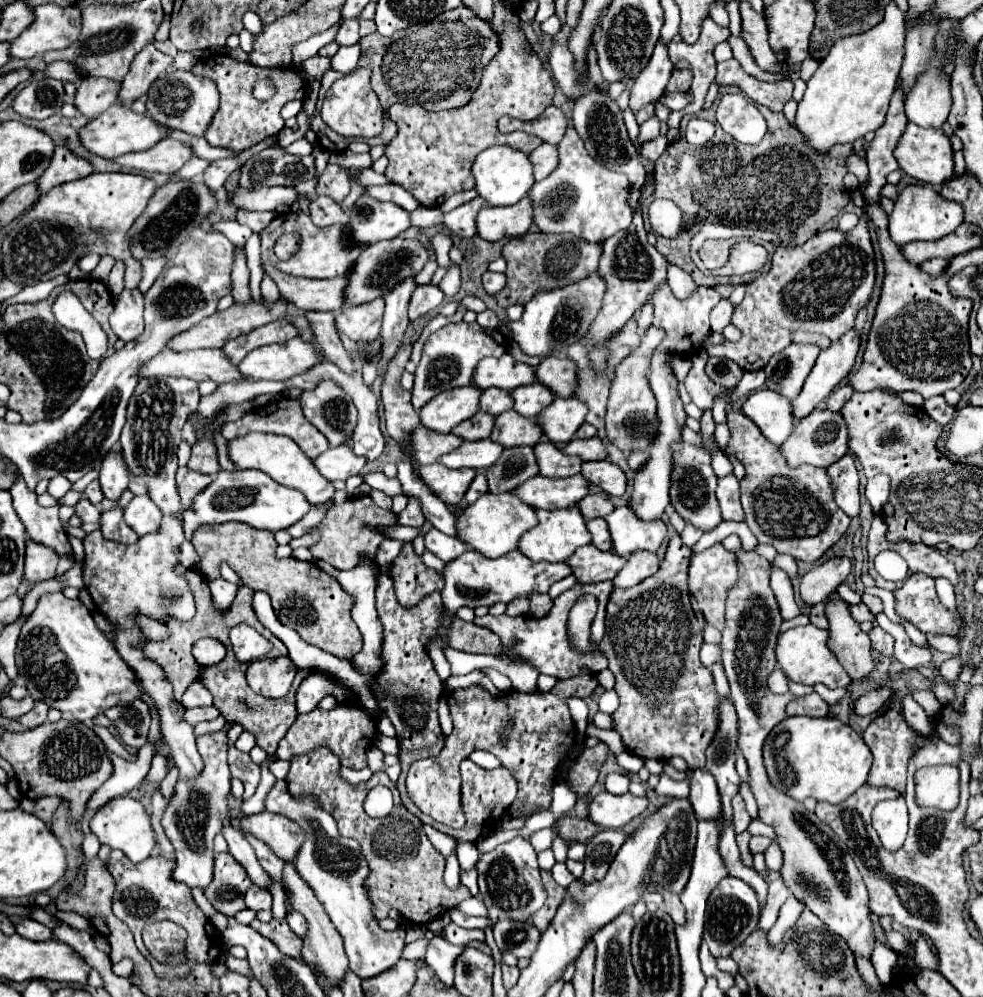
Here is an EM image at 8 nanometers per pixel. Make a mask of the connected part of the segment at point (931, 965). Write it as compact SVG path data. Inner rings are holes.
M919 938L915 942L915 958L913 958L913 962L915 962L917 970L935 970L935 972L939 972L935 952L929 948L925 938Z

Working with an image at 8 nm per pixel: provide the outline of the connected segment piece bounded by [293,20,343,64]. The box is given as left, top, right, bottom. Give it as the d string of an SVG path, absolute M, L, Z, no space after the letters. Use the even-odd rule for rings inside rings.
M339 20L339 24L335 24L331 30L321 32L321 34L315 34L315 36L311 36L311 38L305 40L305 42L295 44L295 46L293 46L293 64L305 62L307 58L315 56L315 54L319 52L319 48L323 48L325 44L329 44L331 40L335 40L337 30L341 28L341 24L343 24L343 20Z

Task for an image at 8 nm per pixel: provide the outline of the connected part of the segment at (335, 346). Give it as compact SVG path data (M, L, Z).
M307 312L305 314L313 326L313 334L317 338L317 342L321 344L325 356L337 364L343 372L351 374L355 372L355 366L353 366L353 360L351 356L347 354L347 350L343 348L339 336L337 336L337 330L335 330L335 320L333 320L333 314L331 312Z

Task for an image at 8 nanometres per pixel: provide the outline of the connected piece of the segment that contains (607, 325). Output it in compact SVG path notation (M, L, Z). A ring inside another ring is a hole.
M641 214L633 216L633 222L629 228L617 232L615 236L603 242L603 254L599 258L597 272L599 276L603 276L607 284L607 292L603 296L605 302L599 314L595 316L589 332L585 334L585 340L591 346L589 350L591 366L595 368L595 372L601 374L605 372L607 360L609 360L607 342L623 330L623 326L635 316L635 312L643 308L643 304L647 304L653 298L653 292L657 292L659 284L667 282L667 260L655 250L655 246L647 242L647 232L643 228Z

